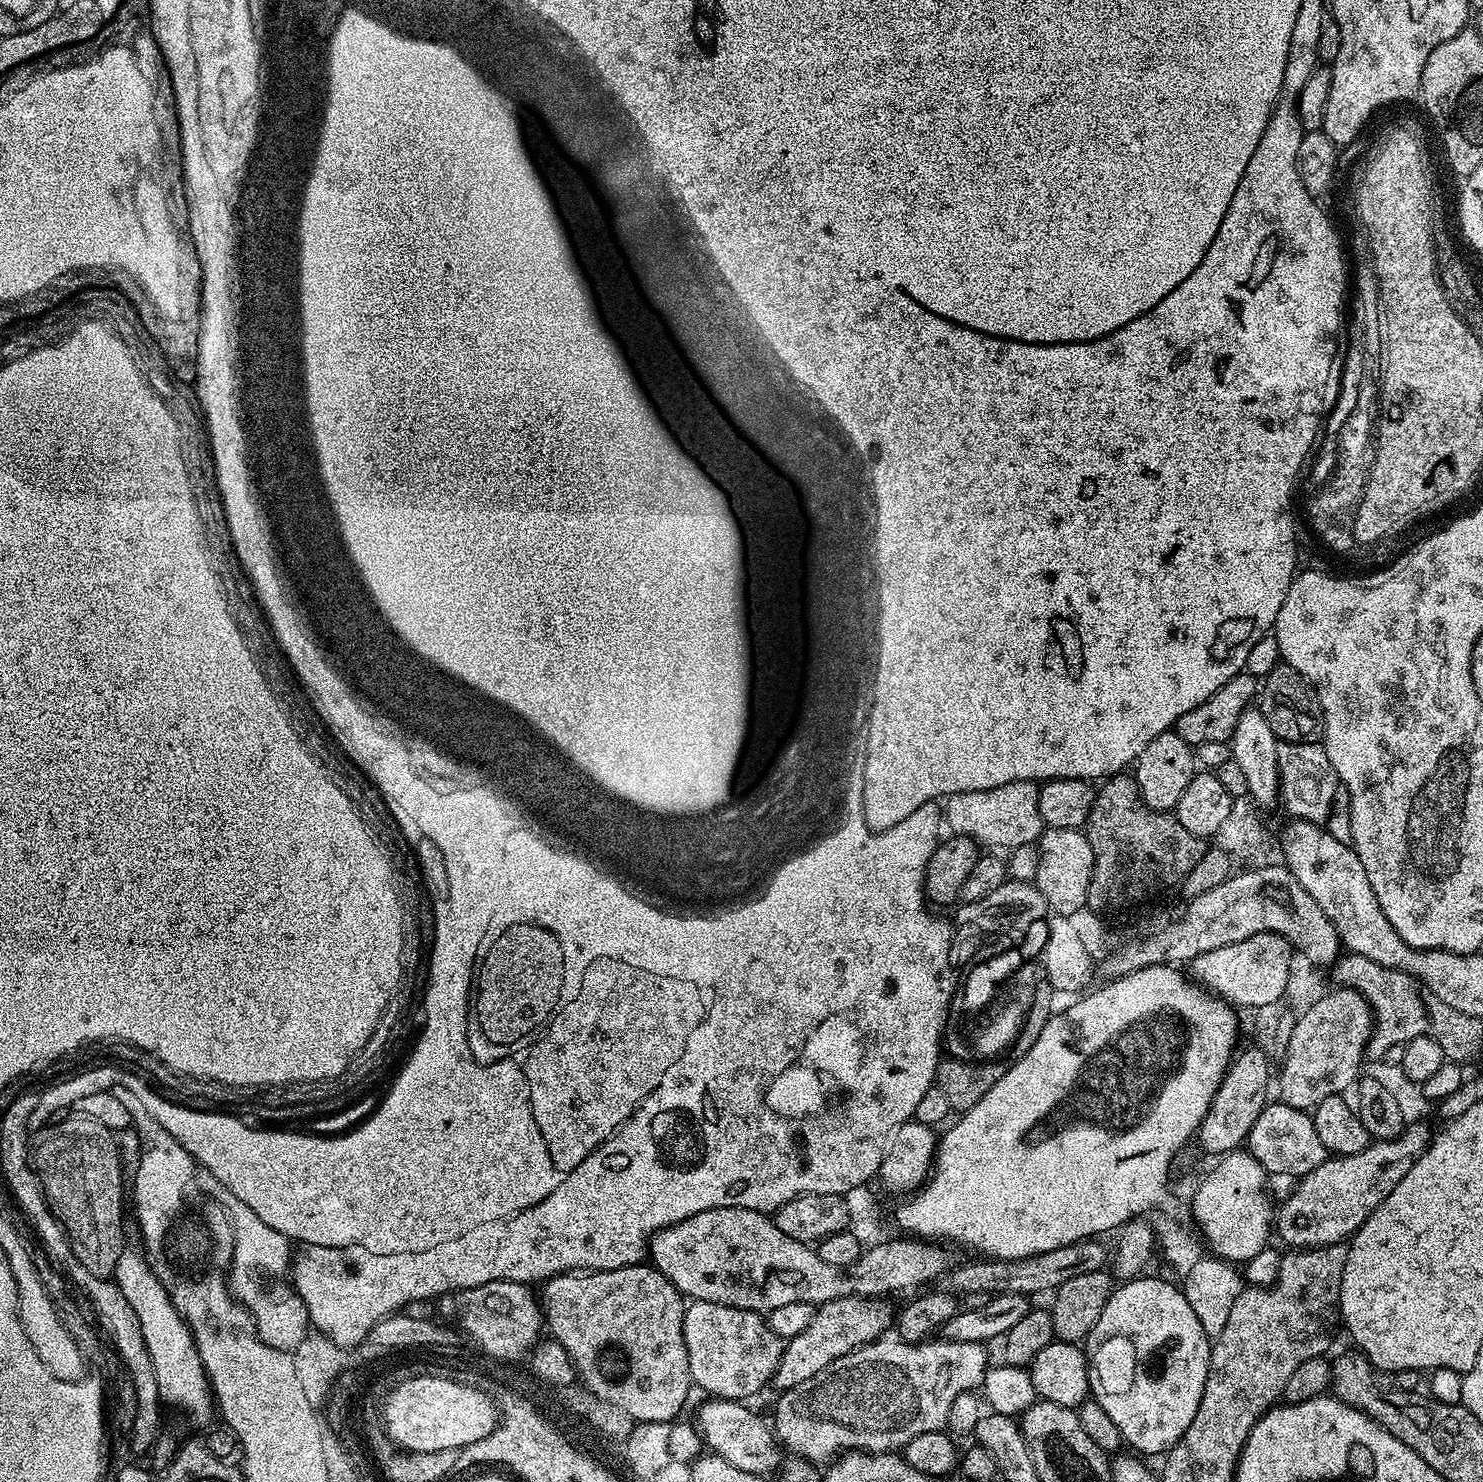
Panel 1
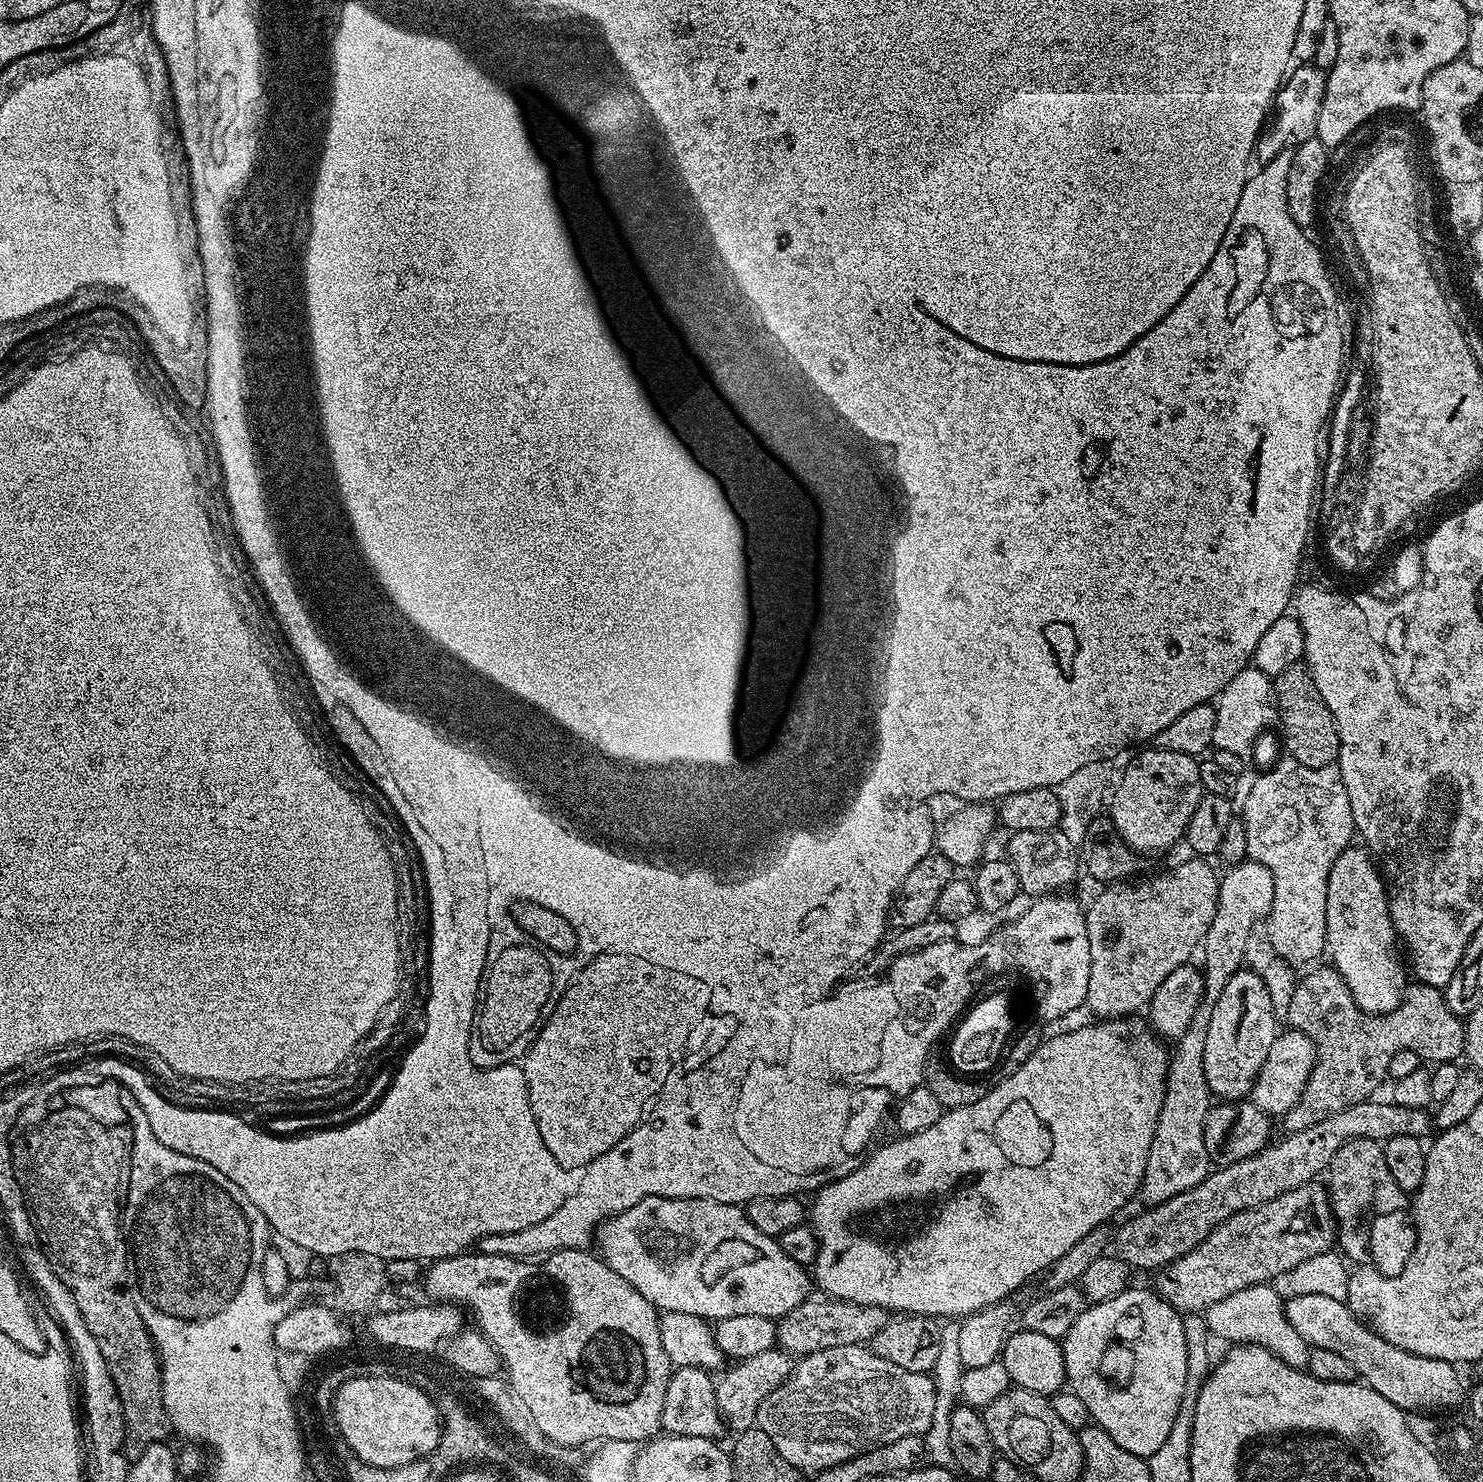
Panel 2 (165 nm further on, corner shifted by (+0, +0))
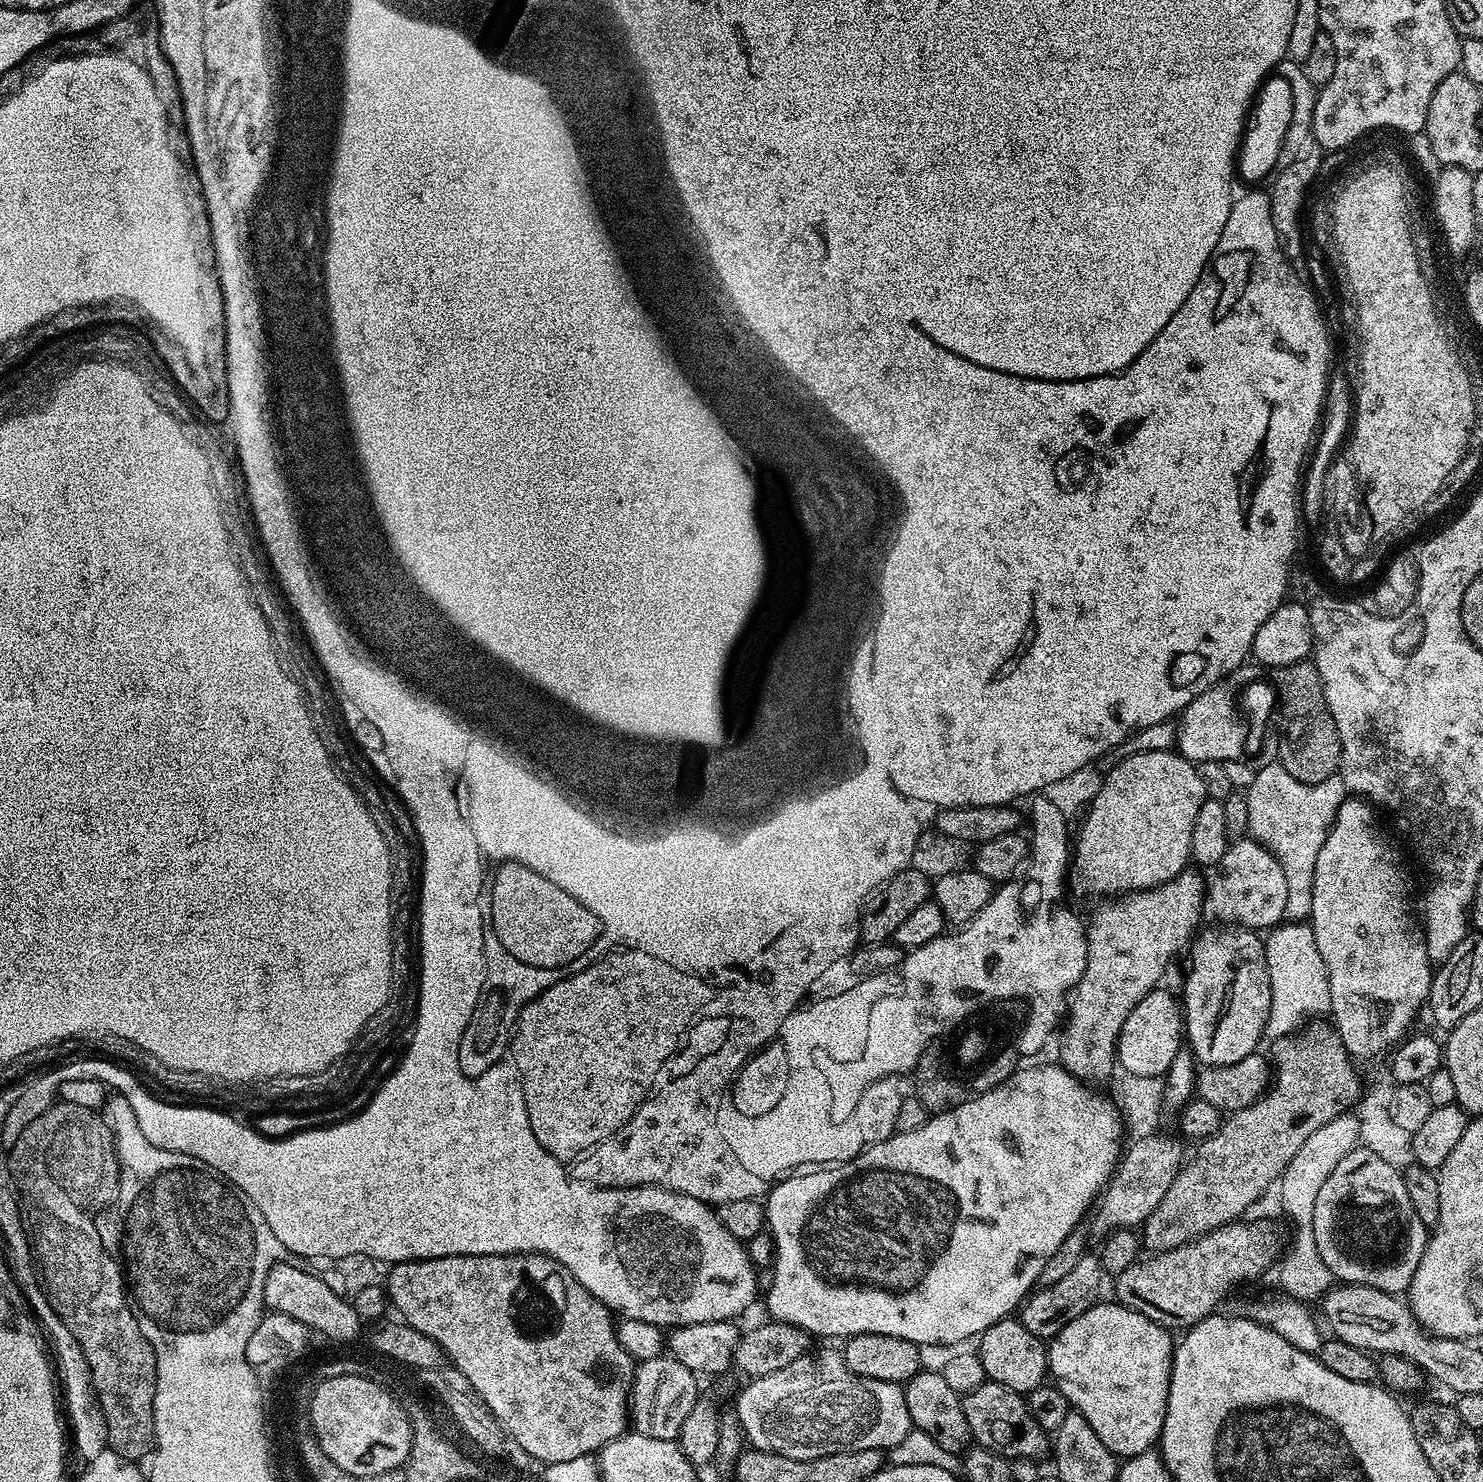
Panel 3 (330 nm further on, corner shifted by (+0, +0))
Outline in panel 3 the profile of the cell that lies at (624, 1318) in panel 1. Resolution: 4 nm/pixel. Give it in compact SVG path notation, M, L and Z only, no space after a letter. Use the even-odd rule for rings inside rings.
M517 1252L514 1256L443 1256L429 1260L408 1260L405 1264L395 1265L388 1273L386 1281L388 1299L393 1309L397 1308L399 1319L414 1330L434 1338L445 1357L468 1379L467 1387L496 1416L496 1421L508 1431L516 1434L515 1439L533 1461L541 1460L544 1466L558 1462L570 1462L572 1458L582 1458L599 1453L611 1440L625 1435L630 1424L630 1391L634 1361L631 1354L623 1348L616 1338L614 1316L607 1306L598 1302L590 1290L586 1290L554 1258L539 1256L537 1252Z

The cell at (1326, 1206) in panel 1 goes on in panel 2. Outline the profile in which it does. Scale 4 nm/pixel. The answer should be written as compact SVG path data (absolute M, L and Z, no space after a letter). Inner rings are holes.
M1303 1184L1286 1194L1278 1194L1270 1202L1257 1208L1242 1210L1234 1214L1226 1222L1219 1224L1194 1250L1182 1254L1173 1264L1168 1265L1166 1275L1168 1281L1162 1287L1162 1295L1177 1312L1201 1312L1214 1302L1222 1302L1230 1294L1252 1284L1276 1282L1279 1276L1287 1277L1300 1263L1329 1251L1334 1244L1334 1232L1331 1227L1323 1228L1316 1221L1316 1212L1312 1209L1312 1184Z

